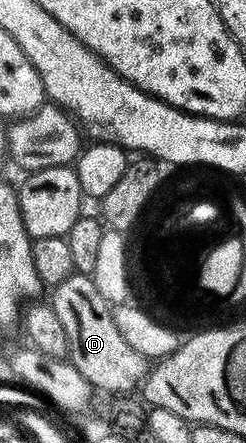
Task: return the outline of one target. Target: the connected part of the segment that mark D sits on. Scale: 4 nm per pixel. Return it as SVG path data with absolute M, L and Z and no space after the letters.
M73 273L64 283L53 286L52 306L64 332L67 335L67 347L69 349L68 360L73 364L80 375L93 386L95 390L103 389L106 393L129 394L129 389L137 390L142 382L146 380L148 372L148 361L128 345L127 340L120 335L120 330L113 321L113 308L109 301L100 295L93 276L84 273Z

